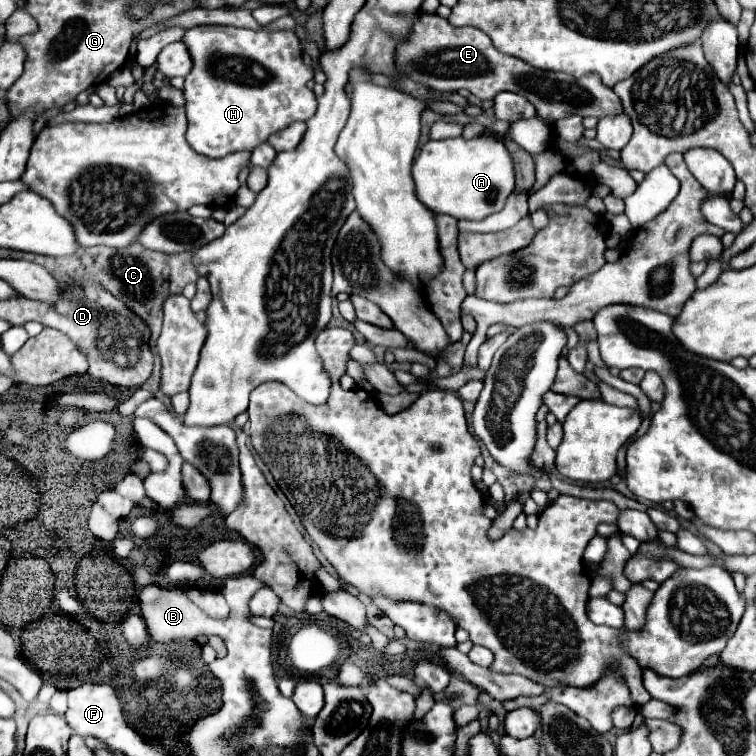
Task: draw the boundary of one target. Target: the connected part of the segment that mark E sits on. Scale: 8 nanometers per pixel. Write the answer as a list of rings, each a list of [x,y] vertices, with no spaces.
[[[416,13],[414,19],[416,21],[410,37],[398,47],[398,61],[404,73],[434,91],[456,93],[460,89],[468,89],[482,101],[494,99],[494,95],[500,91],[518,93],[526,97],[536,107],[536,115],[546,121],[556,121],[570,115],[590,115],[600,119],[622,109],[618,95],[610,87],[602,85],[600,77],[596,77],[594,73],[588,73],[584,77],[572,77],[560,71],[540,71],[516,57],[498,53],[490,37],[480,29],[452,27],[446,19],[426,13]]]

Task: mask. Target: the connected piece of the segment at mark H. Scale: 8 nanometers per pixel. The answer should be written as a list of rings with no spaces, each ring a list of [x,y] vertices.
[[[204,25],[188,29],[182,41],[194,61],[184,85],[188,117],[186,141],[194,151],[214,159],[234,151],[252,151],[292,121],[306,121],[316,113],[316,95],[306,87],[306,83],[314,77],[314,71],[304,63],[302,45],[294,31],[252,31],[240,27]]]

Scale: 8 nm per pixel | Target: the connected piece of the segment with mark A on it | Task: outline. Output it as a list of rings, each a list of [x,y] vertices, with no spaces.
[[[456,137],[428,141],[412,165],[412,179],[416,197],[430,211],[454,219],[484,219],[498,213],[504,207],[506,197],[512,193],[514,165],[502,141],[494,141],[492,137],[474,137],[466,141]]]

